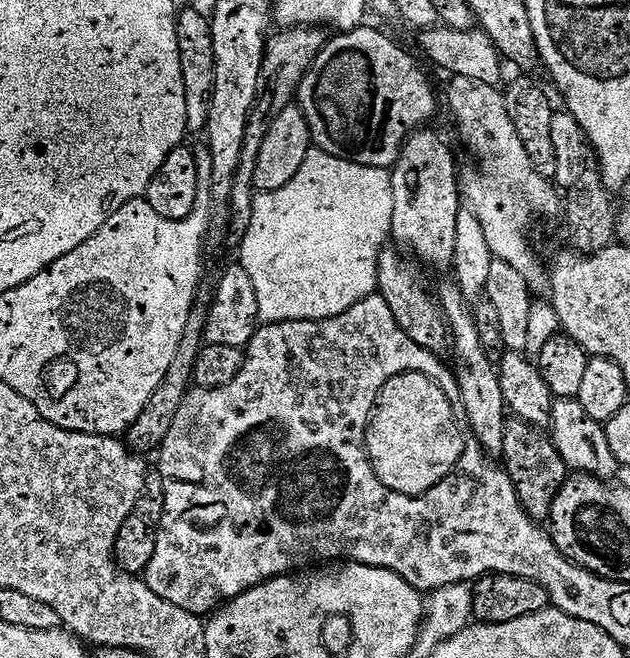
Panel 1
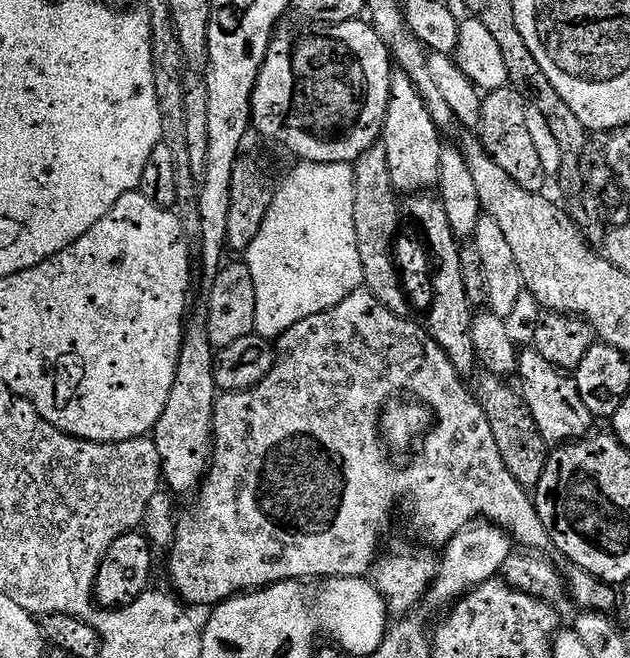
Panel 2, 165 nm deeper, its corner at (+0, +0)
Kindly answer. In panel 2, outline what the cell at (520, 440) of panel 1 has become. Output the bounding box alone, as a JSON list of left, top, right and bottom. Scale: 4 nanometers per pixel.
[475,370,550,490]

